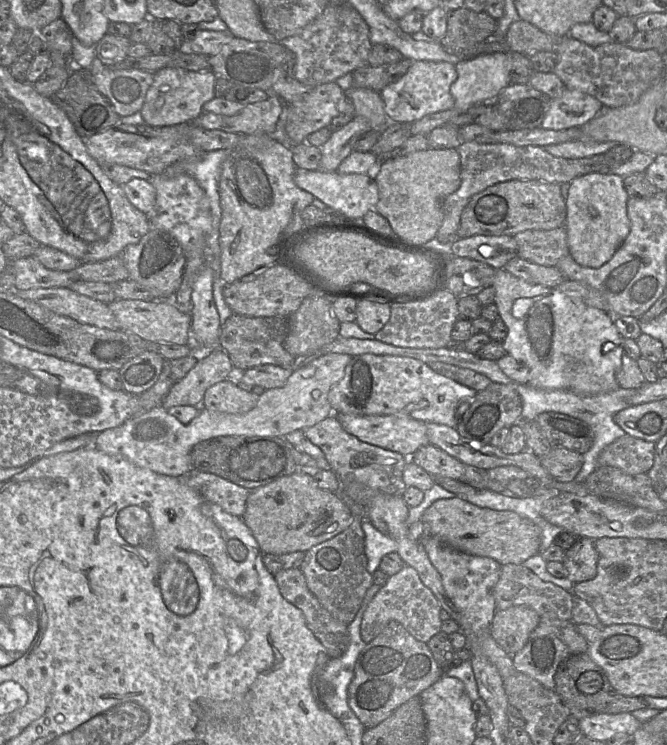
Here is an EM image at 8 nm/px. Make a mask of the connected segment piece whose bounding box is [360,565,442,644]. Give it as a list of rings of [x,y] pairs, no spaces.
[[[404,565],[396,574],[388,577],[376,595],[368,604],[361,622],[361,637],[367,644],[372,641],[387,625],[394,620],[399,622],[412,636],[422,642],[441,630],[440,604],[433,594],[419,578],[417,571],[411,566]]]

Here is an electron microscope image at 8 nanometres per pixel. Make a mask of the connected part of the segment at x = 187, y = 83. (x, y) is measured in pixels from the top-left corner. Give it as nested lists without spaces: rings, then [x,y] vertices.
[[[164,67],[154,73],[140,113],[149,126],[171,126],[195,120],[203,112],[203,105],[215,96],[217,76],[212,70],[188,71],[176,67]]]

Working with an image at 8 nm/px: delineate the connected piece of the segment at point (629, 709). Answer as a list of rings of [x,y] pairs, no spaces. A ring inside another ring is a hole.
[[[581,653],[564,660],[555,674],[555,691],[570,715],[578,720],[595,714],[632,713],[647,707],[644,697],[631,697],[619,693],[610,683],[605,671],[588,655]]]

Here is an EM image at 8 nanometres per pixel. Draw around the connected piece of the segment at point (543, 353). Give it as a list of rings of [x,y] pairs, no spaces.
[[[504,268],[495,270],[492,286],[495,289],[494,304],[498,308],[500,319],[508,328],[507,337],[502,342],[503,347],[507,354],[511,355],[517,361],[527,366],[529,370],[528,383],[530,385],[545,390],[564,389],[580,395],[595,395],[599,393],[614,391],[620,387],[616,380],[616,374],[622,364],[622,355],[624,354],[624,349],[621,345],[622,336],[618,332],[614,323],[615,317],[610,312],[588,306],[580,298],[575,296],[568,296],[555,287],[546,287],[544,285],[527,282],[507,272]]]

